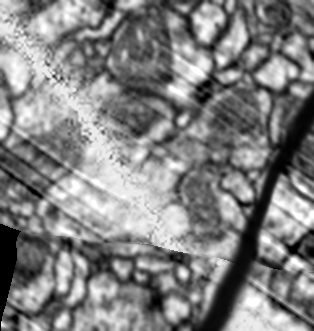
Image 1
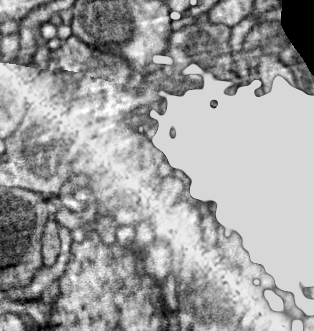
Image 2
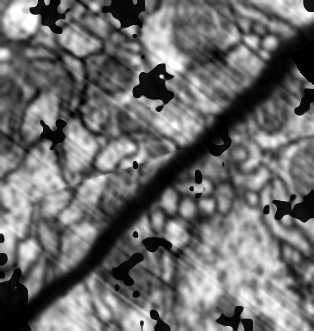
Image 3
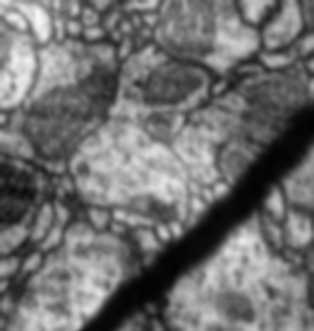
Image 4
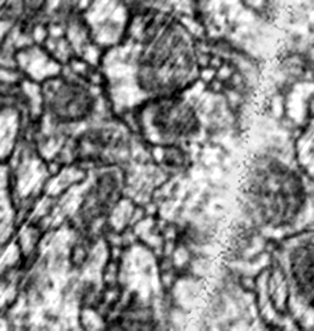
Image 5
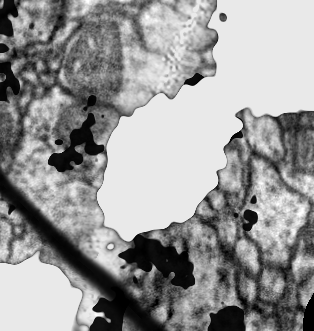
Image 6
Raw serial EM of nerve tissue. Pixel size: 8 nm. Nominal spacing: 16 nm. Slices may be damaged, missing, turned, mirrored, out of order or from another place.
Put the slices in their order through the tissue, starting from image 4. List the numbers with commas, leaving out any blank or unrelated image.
4, 1, 6, 5, 3, 2

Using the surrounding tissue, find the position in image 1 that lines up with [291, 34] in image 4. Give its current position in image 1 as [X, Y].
[237, 47]

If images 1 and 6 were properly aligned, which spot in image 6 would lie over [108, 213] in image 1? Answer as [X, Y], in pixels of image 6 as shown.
[49, 211]

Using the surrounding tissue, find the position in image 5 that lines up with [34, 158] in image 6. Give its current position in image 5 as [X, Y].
[221, 153]

